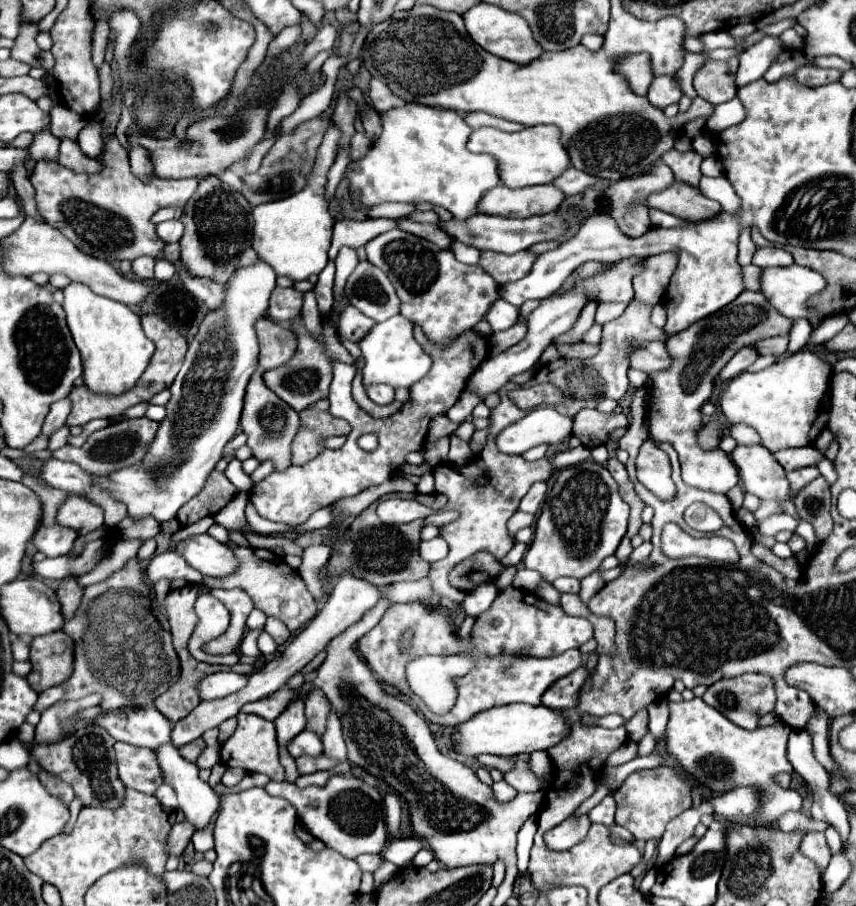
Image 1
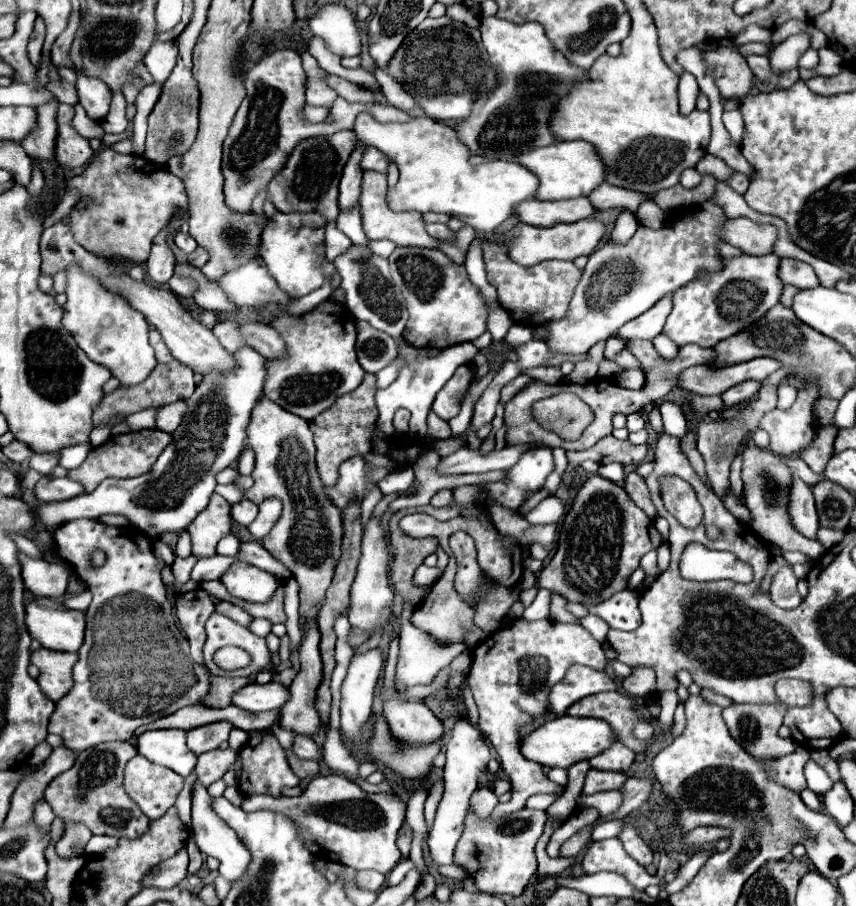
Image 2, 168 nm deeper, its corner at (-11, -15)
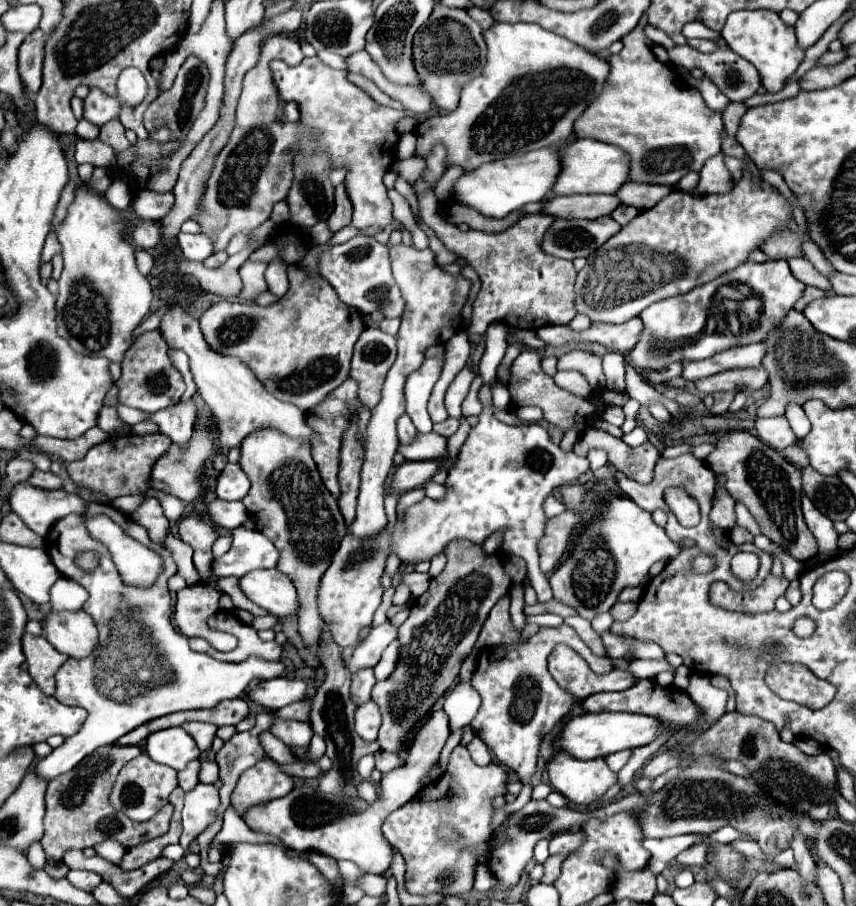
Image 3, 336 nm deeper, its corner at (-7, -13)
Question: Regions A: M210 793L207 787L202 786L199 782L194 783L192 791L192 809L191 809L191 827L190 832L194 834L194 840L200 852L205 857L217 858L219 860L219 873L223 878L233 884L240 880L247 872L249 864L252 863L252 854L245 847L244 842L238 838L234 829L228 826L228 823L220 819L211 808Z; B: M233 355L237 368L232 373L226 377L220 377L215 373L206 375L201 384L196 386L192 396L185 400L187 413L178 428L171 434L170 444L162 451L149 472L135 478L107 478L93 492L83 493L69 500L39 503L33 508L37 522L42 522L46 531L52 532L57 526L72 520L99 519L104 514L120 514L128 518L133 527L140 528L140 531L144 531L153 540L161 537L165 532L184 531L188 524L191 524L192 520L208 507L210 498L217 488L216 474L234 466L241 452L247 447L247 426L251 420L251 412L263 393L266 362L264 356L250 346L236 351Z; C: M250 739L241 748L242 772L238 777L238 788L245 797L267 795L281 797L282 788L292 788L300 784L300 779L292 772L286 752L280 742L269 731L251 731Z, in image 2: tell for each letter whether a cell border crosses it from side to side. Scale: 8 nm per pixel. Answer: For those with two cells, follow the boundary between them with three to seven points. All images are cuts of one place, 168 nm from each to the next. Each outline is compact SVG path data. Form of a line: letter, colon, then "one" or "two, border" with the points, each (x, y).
A: one
B: one
C: one

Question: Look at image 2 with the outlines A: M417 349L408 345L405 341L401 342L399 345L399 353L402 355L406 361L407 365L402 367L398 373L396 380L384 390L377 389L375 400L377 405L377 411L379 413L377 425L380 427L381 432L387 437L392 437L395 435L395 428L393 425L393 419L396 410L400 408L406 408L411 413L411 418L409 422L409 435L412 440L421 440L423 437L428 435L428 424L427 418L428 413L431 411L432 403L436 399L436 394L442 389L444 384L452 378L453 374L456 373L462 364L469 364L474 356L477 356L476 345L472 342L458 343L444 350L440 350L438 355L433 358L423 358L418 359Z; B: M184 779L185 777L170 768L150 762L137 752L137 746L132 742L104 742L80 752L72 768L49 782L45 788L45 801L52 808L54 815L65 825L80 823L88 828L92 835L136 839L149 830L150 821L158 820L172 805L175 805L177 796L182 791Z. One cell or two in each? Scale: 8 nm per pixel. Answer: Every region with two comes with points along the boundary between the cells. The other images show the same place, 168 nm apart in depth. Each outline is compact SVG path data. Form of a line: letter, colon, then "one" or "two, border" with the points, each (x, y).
A: one
B: two, border (139, 753), (134, 755), (123, 767), (122, 785), (125, 793), (150, 820)

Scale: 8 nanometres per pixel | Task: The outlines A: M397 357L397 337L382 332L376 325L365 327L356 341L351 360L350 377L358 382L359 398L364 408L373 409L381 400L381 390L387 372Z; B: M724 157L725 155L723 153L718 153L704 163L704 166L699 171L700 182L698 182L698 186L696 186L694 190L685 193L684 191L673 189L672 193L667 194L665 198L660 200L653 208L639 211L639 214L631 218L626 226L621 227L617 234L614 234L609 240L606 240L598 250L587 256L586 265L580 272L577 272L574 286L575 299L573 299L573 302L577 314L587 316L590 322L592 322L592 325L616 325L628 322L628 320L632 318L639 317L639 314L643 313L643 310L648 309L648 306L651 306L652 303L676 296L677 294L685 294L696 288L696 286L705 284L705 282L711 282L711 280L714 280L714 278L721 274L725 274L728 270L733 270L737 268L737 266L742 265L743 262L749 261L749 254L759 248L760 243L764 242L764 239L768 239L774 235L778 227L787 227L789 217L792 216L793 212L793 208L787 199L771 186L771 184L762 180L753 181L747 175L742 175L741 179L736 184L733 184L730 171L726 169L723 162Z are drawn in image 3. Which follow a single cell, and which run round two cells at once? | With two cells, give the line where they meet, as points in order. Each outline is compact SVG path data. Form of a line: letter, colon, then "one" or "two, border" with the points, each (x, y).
A: one
B: two, border (733, 184), (726, 193), (702, 195), (686, 193)

